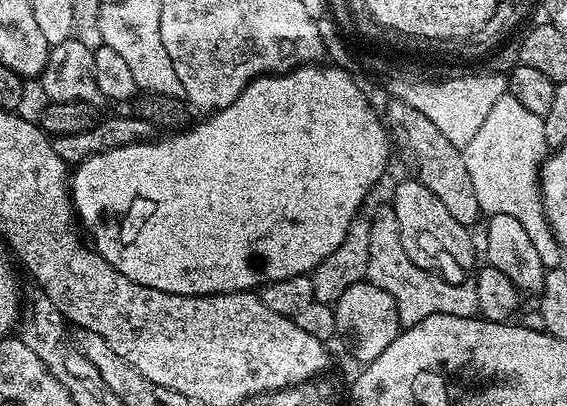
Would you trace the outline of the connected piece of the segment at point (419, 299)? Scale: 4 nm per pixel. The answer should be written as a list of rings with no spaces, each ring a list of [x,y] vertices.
[[[383,205],[371,219],[369,233],[369,269],[366,282],[377,285],[389,293],[391,302],[397,305],[399,321],[403,327],[412,327],[417,321],[434,315],[472,317],[478,312],[474,282],[446,283],[438,275],[413,265],[401,245],[401,233],[397,229],[397,217],[390,206]]]

